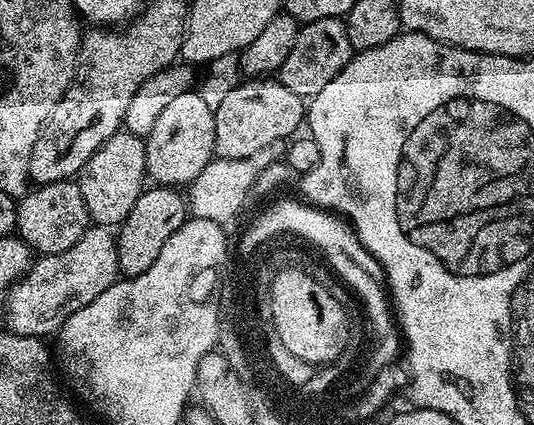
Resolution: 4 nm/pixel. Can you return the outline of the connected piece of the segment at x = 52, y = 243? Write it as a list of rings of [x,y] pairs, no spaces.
[[[73,178],[30,187],[17,200],[17,214],[16,235],[34,253],[43,256],[54,256],[63,254],[63,250],[71,250],[71,246],[75,246],[75,242],[79,242],[79,238],[83,238],[85,231],[91,227],[83,194]]]

